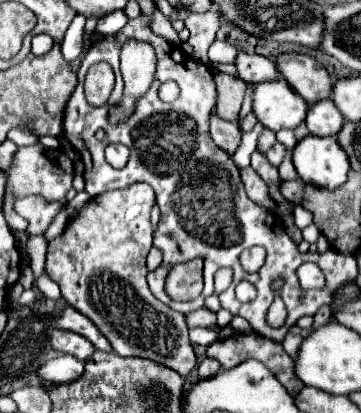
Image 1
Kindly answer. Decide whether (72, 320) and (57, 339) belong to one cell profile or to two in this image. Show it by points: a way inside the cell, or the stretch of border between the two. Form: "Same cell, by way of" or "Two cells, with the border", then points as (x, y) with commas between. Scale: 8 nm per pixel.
Two cells, with the border (57, 328), (73, 331), (82, 335), (82, 337), (87, 337), (97, 350)

